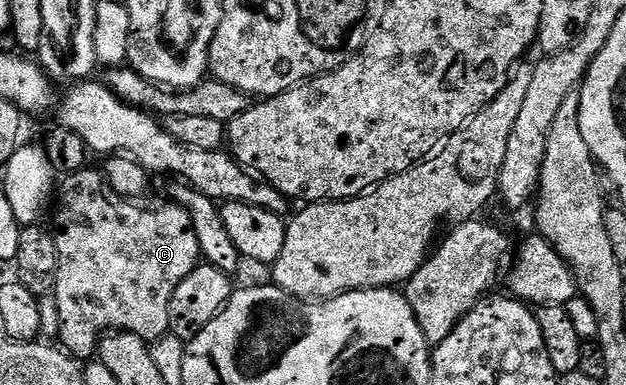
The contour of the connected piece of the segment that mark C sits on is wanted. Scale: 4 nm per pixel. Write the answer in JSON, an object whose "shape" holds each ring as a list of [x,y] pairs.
{"shape":[[[83,168],[65,175],[61,179],[60,189],[56,194],[56,206],[58,202],[58,230],[54,234],[54,239],[58,245],[58,271],[56,272],[56,284],[52,293],[59,304],[60,312],[60,330],[58,338],[64,347],[65,353],[73,356],[75,359],[90,360],[95,357],[99,342],[102,341],[107,332],[117,332],[127,330],[130,334],[140,336],[147,344],[154,344],[159,339],[170,334],[170,321],[168,320],[168,304],[172,304],[172,292],[176,292],[176,287],[180,285],[180,280],[188,276],[200,264],[202,258],[201,245],[197,242],[196,232],[193,228],[193,220],[189,212],[184,207],[175,204],[168,206],[158,206],[155,210],[145,210],[142,206],[137,206],[137,201],[124,197],[120,192],[116,192],[106,181],[106,175],[101,169],[90,170]]]}

